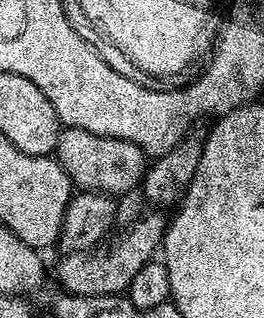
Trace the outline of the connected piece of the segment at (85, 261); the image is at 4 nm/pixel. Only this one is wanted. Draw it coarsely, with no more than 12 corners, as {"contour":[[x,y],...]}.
{"contour":[[144,213],[106,250],[59,262],[68,294],[123,294],[169,225]]}

